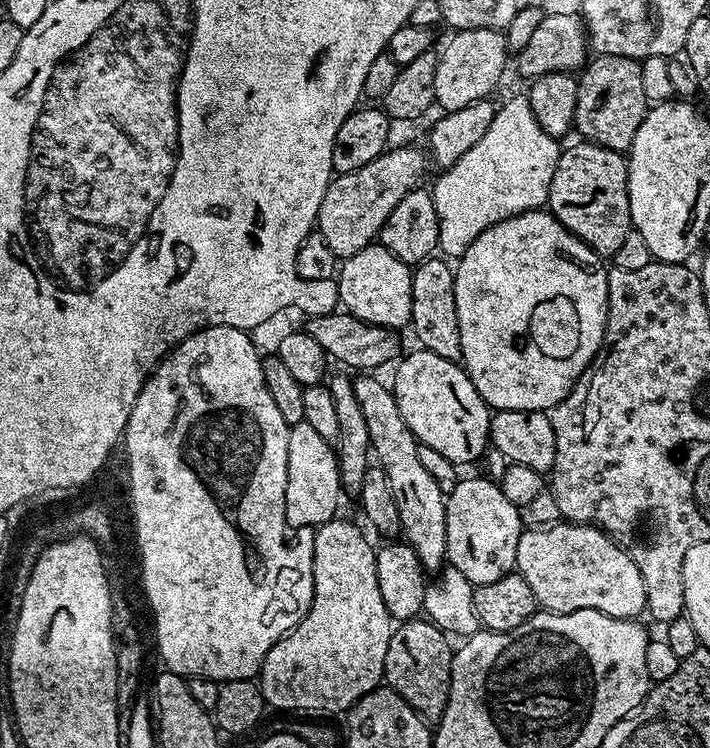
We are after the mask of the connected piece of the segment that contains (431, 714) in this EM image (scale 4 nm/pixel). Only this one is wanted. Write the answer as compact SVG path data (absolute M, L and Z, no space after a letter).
M417 618L397 623L392 630L390 646L386 646L383 683L393 688L418 715L423 716L428 722L439 721L441 714L446 710L446 702L450 694L454 648L453 645L448 645L448 640L446 633L438 625L433 624L431 619Z

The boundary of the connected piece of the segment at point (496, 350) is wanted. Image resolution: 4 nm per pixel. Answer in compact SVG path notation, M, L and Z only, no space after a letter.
M537 210L535 212L519 212L516 216L506 218L502 222L498 222L494 226L487 228L482 234L478 234L478 238L474 238L474 242L470 242L470 246L459 257L454 264L454 302L458 306L458 330L462 334L462 354L464 355L462 367L468 373L468 377L474 382L474 386L478 390L478 394L484 399L489 409L505 412L506 410L522 410L523 412L543 412L551 410L564 401L572 392L572 387L580 381L580 377L588 371L590 365L596 359L596 351L600 348L600 344L604 341L604 327L606 326L606 318L608 317L608 268L605 261L590 246L586 246L586 242L582 242L570 230L566 230L566 226L562 226L562 222L558 222L558 218L554 218L552 213L547 210Z

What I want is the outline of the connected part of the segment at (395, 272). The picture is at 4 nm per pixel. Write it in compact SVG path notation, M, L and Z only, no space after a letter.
M374 242L358 250L358 254L354 254L339 265L340 304L349 312L352 320L361 320L379 328L407 329L412 323L412 273L413 269L409 264L394 258L390 250L383 248L379 242Z

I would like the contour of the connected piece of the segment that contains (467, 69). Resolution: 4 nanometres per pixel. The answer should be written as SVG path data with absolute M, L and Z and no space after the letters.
M494 28L456 30L445 48L439 49L438 74L434 74L436 104L444 112L462 110L470 102L491 97L496 83L504 76L504 63L510 60L508 41L503 31Z

